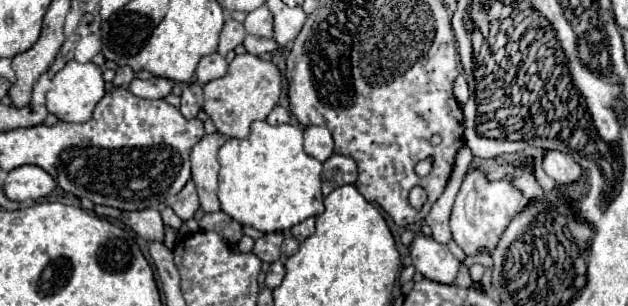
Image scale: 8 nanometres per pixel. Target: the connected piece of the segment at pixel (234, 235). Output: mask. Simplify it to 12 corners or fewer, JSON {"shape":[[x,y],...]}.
{"shape":[[224,211],[204,215],[200,231],[216,231],[228,245],[244,237]]}

